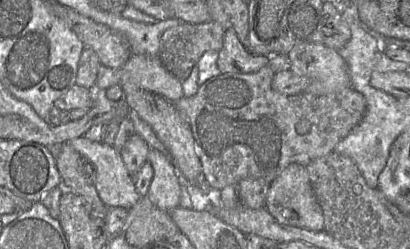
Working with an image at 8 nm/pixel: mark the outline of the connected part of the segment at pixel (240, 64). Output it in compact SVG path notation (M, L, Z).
M233 29L224 30L223 46L217 58L221 73L254 73L268 65L268 62L266 56L248 52Z

